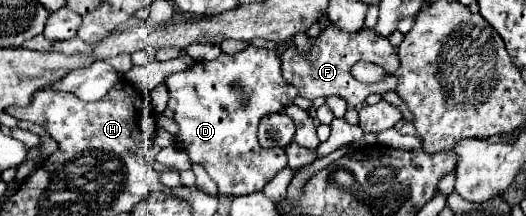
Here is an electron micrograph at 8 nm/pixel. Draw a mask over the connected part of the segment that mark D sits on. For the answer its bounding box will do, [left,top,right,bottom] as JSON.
[164,46,298,196]

